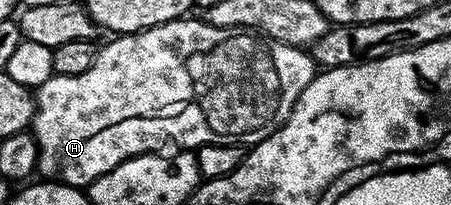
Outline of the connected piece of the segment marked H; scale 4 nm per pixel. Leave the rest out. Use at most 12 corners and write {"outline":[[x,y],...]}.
{"outline":[[252,29],[116,35],[35,88],[45,180],[255,145],[318,67]]}

